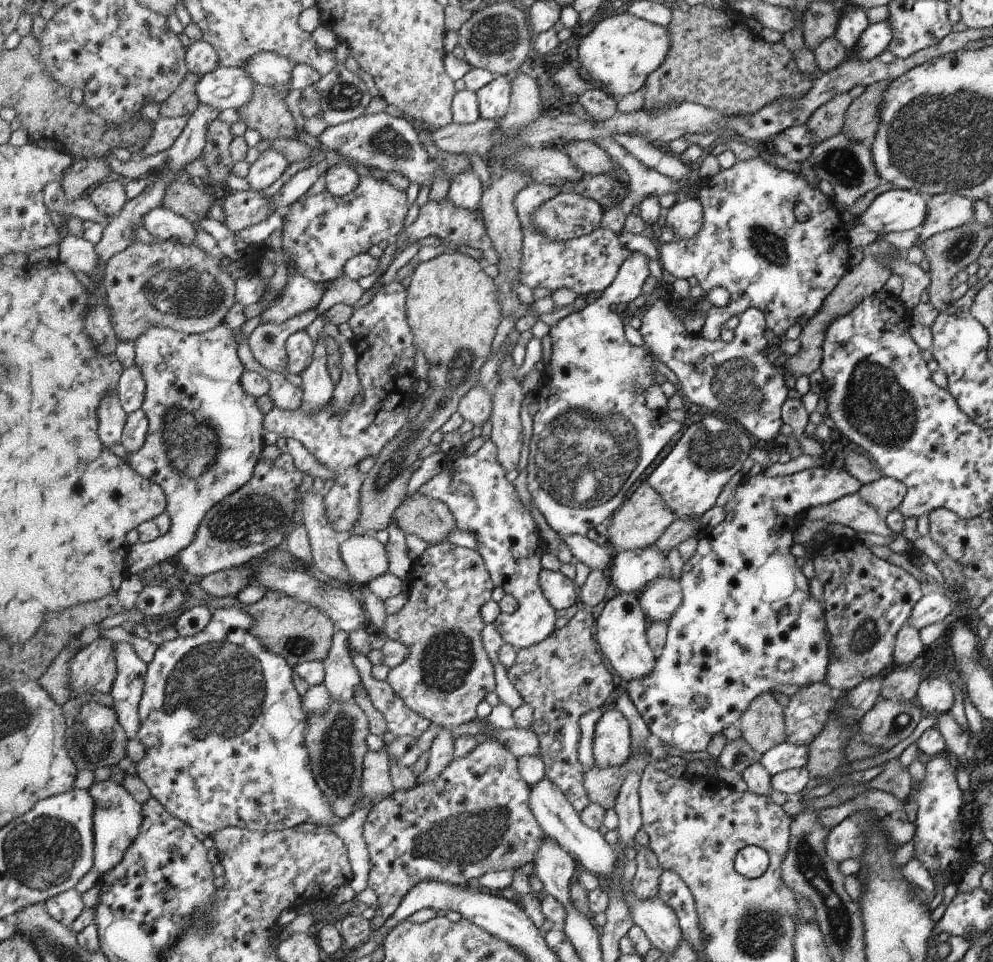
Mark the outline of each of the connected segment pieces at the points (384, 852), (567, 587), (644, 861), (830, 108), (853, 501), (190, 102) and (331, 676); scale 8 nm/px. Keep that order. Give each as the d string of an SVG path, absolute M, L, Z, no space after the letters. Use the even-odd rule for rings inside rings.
M486 739L481 744L477 744L476 748L465 756L464 758L456 759L444 769L444 772L434 782L417 784L410 790L395 790L392 795L387 796L384 800L377 802L367 814L366 822L363 826L363 837L366 841L369 850L369 859L371 869L369 872L368 887L374 889L375 896L377 897L378 907L376 910L376 916L370 920L372 924L372 933L369 934L371 938L374 938L374 930L378 926L384 926L386 920L388 920L394 912L402 905L402 899L420 882L424 882L426 879L436 879L439 881L449 882L450 884L465 885L468 880L472 878L480 878L485 872L488 871L501 871L501 870L514 870L524 867L528 863L533 862L538 856L538 850L544 840L544 830L542 830L537 817L535 816L532 808L529 804L529 796L531 794L531 788L522 776L518 773L517 756L514 756L513 752L510 752L500 741L494 739Z
M542 570L540 585L549 603L561 613L574 606L580 595L576 582L560 571Z
M642 848L635 857L637 871L631 881L633 893L643 901L655 899L659 894L659 878L663 871L657 856L649 849Z
M843 92L817 108L806 122L812 133L814 146L836 136L843 130L843 120L853 99L849 92Z
M858 493L843 496L834 503L812 507L807 512L806 518L850 526L856 533L870 532L870 534L876 533L880 536L893 534L886 525L885 515L880 514L880 510L861 499Z
M194 73L185 76L178 90L162 104L160 116L174 118L191 115L201 103L195 89L199 80L200 77Z
M335 630L331 650L322 661L325 670L322 683L328 689L331 700L336 702L352 699L357 688L362 686L360 672L353 663L348 640L346 631Z

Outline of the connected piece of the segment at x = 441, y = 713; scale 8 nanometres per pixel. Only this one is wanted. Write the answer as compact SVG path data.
M442 541L435 545L428 545L428 548L418 557L413 563L413 568L408 576L409 589L408 589L408 601L403 608L396 614L386 617L385 625L382 633L385 634L386 639L392 639L393 641L400 641L406 643L409 646L409 653L406 660L401 665L391 668L389 675L386 678L386 682L392 687L392 690L414 711L421 717L428 719L433 727L452 729L460 724L466 724L466 722L472 722L476 720L476 706L486 698L489 692L496 691L496 668L494 662L490 660L490 656L481 639L481 632L484 628L484 622L480 618L480 606L484 602L490 600L492 596L492 590L495 588L495 584L492 584L493 577L489 572L489 569L485 567L484 557L476 549L459 547L458 545L449 543L448 541Z

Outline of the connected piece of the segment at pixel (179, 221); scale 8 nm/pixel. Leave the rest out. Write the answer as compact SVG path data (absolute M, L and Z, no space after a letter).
M166 206L158 207L150 211L144 220L145 228L148 229L156 238L162 241L178 240L183 245L198 245L195 240L197 239L197 228L195 223L191 223L186 217L179 215L174 210Z

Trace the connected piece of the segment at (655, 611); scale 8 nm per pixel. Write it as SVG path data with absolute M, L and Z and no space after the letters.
M669 571L648 583L639 598L644 614L654 623L666 623L682 604L680 579L673 578Z

